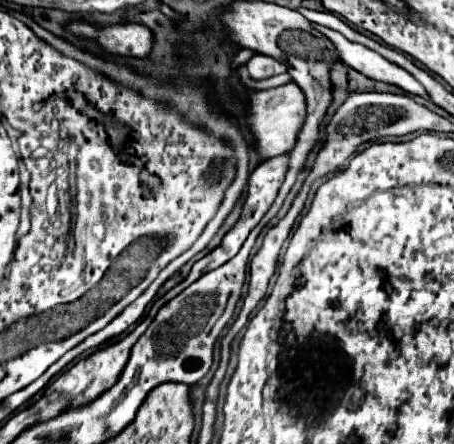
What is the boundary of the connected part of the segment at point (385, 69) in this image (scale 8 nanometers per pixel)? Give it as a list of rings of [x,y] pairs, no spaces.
[[[315,25],[321,33],[325,33],[333,45],[337,47],[339,55],[341,55],[341,61],[357,71],[361,71],[363,75],[367,75],[369,79],[375,79],[375,81],[385,81],[385,83],[391,83],[391,85],[397,85],[401,87],[403,91],[407,93],[413,93],[413,95],[423,95],[425,99],[429,99],[427,91],[421,87],[421,83],[417,83],[413,79],[411,73],[407,73],[405,69],[389,63],[387,59],[383,59],[381,55],[377,55],[375,51],[359,45],[359,43],[351,43],[347,41],[343,35],[327,29],[327,27],[321,27],[321,25]]]

